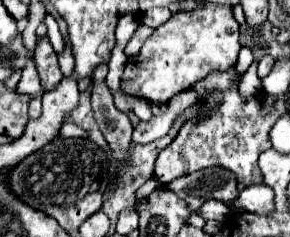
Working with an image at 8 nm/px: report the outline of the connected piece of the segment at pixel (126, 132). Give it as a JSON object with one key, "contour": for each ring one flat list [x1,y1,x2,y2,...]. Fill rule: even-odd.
{"contour":[[107,64,97,66,97,70,93,74,95,84,91,90,91,106,93,106,95,120,97,120,103,136,105,136,105,140,113,148,113,156,111,156,111,162,113,162,113,160,125,158,125,152,129,150,129,144,131,144,133,124,115,106,113,94,105,84,105,76,107,76]]}

